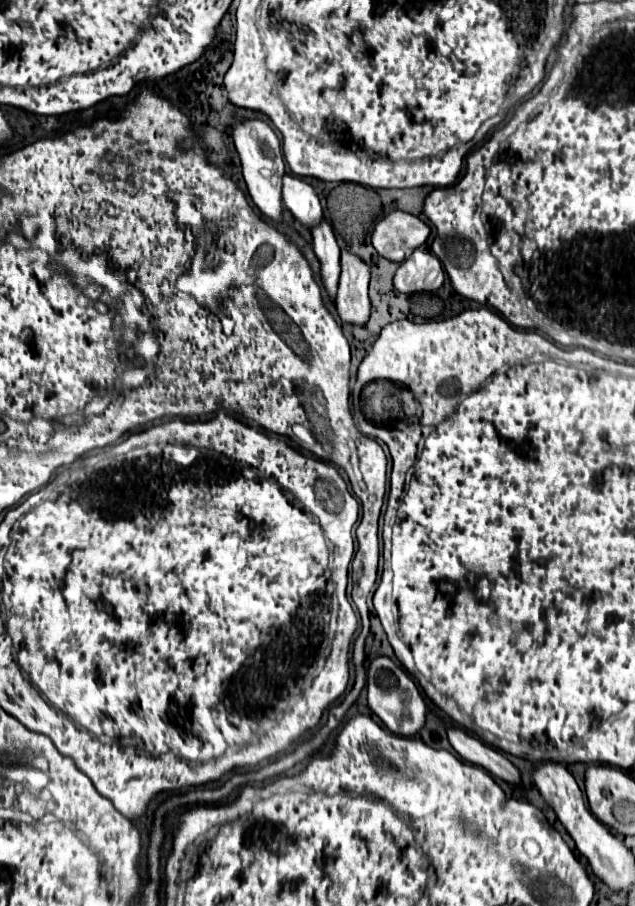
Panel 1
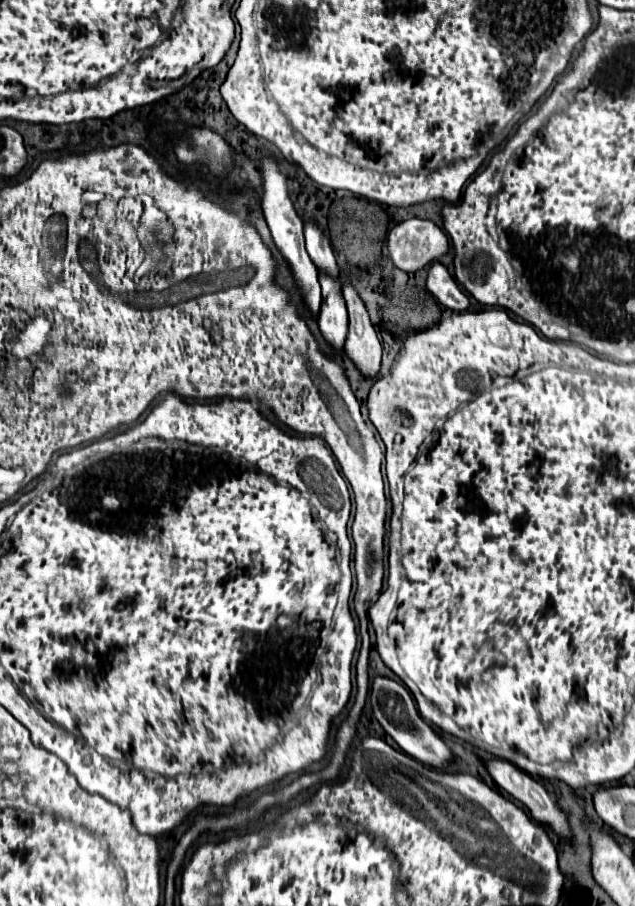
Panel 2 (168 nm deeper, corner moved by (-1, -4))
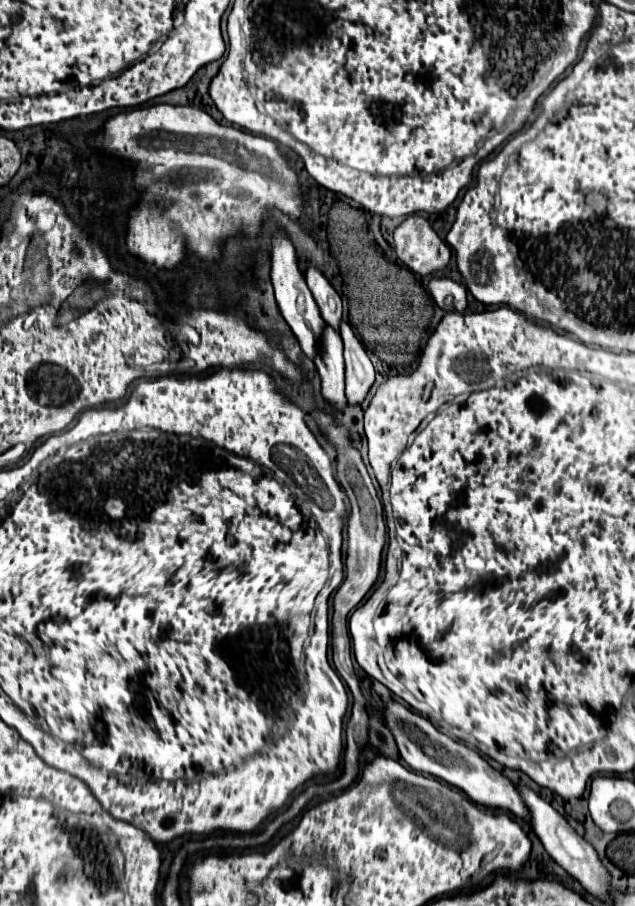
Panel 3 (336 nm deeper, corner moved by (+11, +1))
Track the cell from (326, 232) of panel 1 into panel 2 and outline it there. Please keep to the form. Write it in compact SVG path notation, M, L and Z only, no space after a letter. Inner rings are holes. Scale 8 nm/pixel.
M325 274L319 276L319 282L323 288L319 330L329 346L343 350L347 338L347 308L341 296L341 282L339 278L329 278Z

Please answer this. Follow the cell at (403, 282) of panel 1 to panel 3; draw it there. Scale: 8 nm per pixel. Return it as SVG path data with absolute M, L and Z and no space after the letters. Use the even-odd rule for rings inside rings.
M433 277L427 285L433 301L445 311L463 311L467 307L467 289L445 277Z

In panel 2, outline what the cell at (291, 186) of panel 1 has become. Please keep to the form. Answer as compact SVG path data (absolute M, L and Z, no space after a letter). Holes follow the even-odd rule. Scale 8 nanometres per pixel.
M305 222L305 240L307 240L307 252L317 266L319 272L325 272L331 278L339 276L339 266L333 256L333 248L325 234L311 222Z

